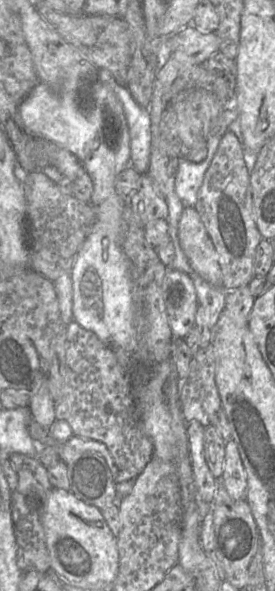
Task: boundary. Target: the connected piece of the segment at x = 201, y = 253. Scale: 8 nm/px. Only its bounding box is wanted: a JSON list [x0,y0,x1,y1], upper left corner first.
[178,206,221,287]

